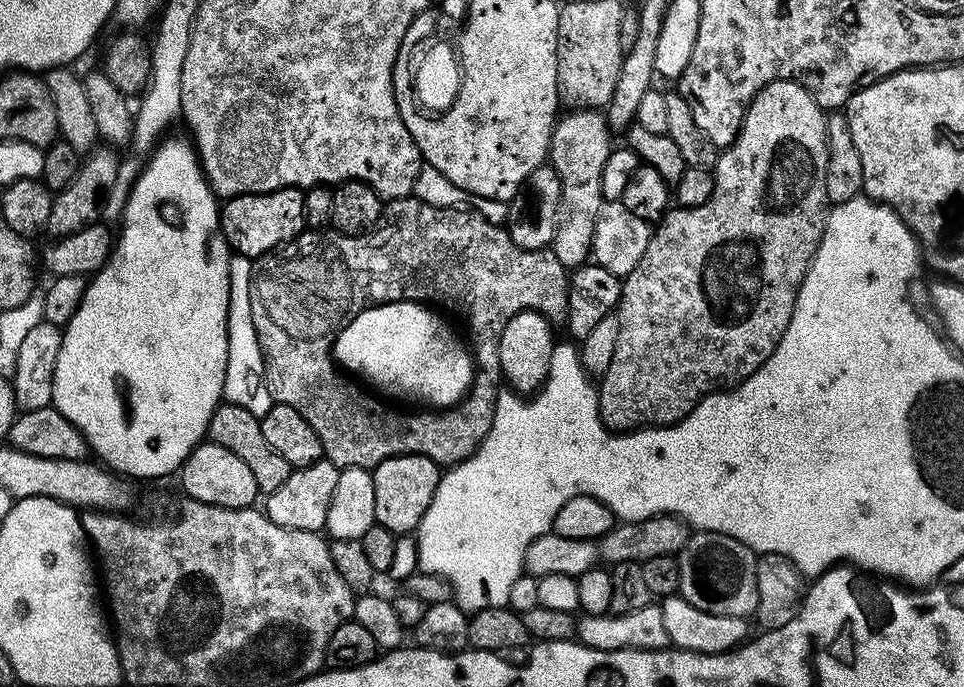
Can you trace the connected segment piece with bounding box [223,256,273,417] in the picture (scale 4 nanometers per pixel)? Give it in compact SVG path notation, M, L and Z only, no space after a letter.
M234 256L229 259L231 290L227 304L227 368L224 379L223 399L250 410L255 416L265 416L273 401L270 390L264 385L264 352L258 342L258 330L254 330L254 318L250 314L250 278L253 261Z

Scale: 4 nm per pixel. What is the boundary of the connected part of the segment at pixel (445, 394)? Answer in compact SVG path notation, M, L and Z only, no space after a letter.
M415 300L367 308L337 334L332 348L335 363L345 373L361 381L369 380L374 387L392 396L417 400L420 403L417 405L432 410L451 408L460 403L472 387L474 357L469 345L463 339L460 341L439 316L441 313L431 310L436 311Z

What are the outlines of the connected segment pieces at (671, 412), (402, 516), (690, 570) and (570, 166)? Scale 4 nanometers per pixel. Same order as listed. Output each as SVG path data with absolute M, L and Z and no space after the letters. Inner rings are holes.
M775 80L770 82L752 100L748 113L740 127L739 138L716 157L714 194L710 202L697 208L673 207L653 227L652 237L642 253L638 266L623 277L620 286L620 306L615 311L618 318L618 342L614 345L614 359L598 380L600 393L600 417L613 432L635 432L638 428L654 428L666 424L677 424L702 398L711 392L736 387L746 378L753 376L774 354L782 334L790 326L796 299L804 281L804 275L812 265L812 259L820 239L824 237L824 222L830 205L826 198L826 162L828 161L828 116L825 109L796 80Z
M391 456L371 469L374 478L374 514L376 523L397 534L412 534L419 528L434 490L442 475L441 465L425 456Z
M693 531L686 546L678 553L680 590L690 606L710 614L751 617L758 606L757 553L742 542L717 532Z
M572 110L569 116L561 115L552 130L552 146L550 149L550 167L556 171L562 182L562 198L560 199L560 213L556 223L556 233L550 245L552 253L562 262L564 267L571 270L579 264L589 263L594 242L594 222L598 222L598 210L605 201L602 192L602 172L607 158L613 152L614 143L610 135L607 119L596 110Z

